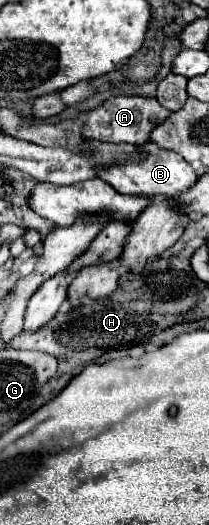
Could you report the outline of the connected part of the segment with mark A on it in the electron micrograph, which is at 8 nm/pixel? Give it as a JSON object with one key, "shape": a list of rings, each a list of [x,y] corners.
{"shape":[[[112,97],[104,105],[86,113],[86,125],[82,135],[94,141],[106,143],[134,143],[144,145],[150,139],[150,131],[162,123],[172,111],[166,111],[154,97]]]}

